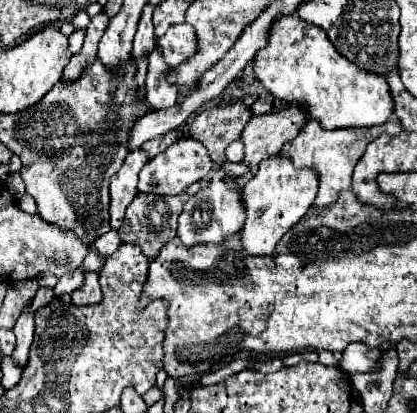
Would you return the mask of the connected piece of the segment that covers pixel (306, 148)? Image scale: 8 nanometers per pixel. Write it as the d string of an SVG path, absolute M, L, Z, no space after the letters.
M308 120L306 126L298 132L296 138L292 138L282 152L286 152L288 158L292 158L296 168L314 168L320 174L320 188L318 188L318 196L314 200L316 208L326 208L330 206L338 194L342 190L350 190L350 178L352 178L352 170L356 166L356 162L362 158L366 146L376 140L380 134L360 134L360 132L370 132L374 128L346 128L346 130L324 130L320 128L318 120Z

